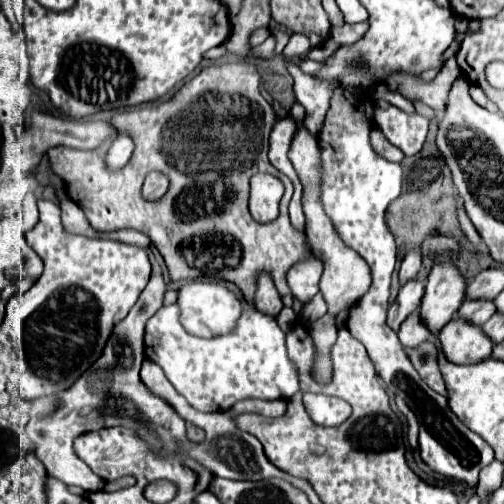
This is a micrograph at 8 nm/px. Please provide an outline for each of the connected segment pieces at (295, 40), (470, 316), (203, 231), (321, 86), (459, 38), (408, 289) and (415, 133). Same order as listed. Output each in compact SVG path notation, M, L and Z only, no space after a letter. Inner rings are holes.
M291 34L291 40L289 40L289 44L285 46L283 56L285 56L287 60L291 60L293 56L301 56L301 54L305 54L307 50L309 50L309 40L307 40L303 34Z
M473 300L473 302L463 302L457 318L473 324L473 326L483 326L495 312L495 306L491 300Z
M221 64L221 66L209 66L201 70L191 82L185 82L179 92L159 104L159 106L145 106L145 108L133 108L121 114L111 116L107 122L117 134L127 134L135 142L133 156L129 164L119 172L109 172L105 168L103 156L105 150L93 148L93 150L75 150L69 146L57 146L49 148L49 160L53 172L65 180L65 184L77 192L77 204L83 208L89 224L99 232L113 232L121 228L133 228L151 238L155 248L161 252L171 282L177 280L193 280L195 276L207 276L207 278L221 278L233 282L245 296L249 304L253 304L255 296L255 272L267 270L281 296L289 294L289 286L285 282L287 270L305 258L309 246L305 234L297 232L287 214L289 200L293 196L293 184L287 176L277 172L277 168L269 162L267 150L269 150L269 134L275 124L275 112L271 106L267 106L267 100L261 96L259 90L259 74L251 64ZM201 166L211 166L211 170L201 172ZM151 170L163 172L171 186L169 192L159 202L145 202L141 196L141 186L145 180L145 174ZM257 172L267 172L277 176L285 184L285 194L281 200L279 216L269 224L257 224L247 208L249 198L249 178Z
M287 62L287 70L293 74L293 78L297 80L297 88L303 88L305 92L309 90L309 96L297 96L297 102L305 108L305 126L307 130L317 136L323 116L329 108L329 98L333 94L335 88L339 88L339 82L321 82L321 80L313 80L309 76L305 76L293 62Z
M458 14L455 15L454 18L454 26L456 29L456 38L455 41L458 44L461 44L464 40L464 34L467 30L468 24L470 23L471 20L467 18L463 18L463 16L459 16Z
M419 280L407 282L399 290L399 296L397 296L388 309L387 325L397 332L399 326L401 326L401 322L419 308L423 292L425 292L425 284L423 282L419 282Z
M375 100L375 124L383 130L387 140L397 146L405 156L413 156L421 150L429 120L419 114L405 114L385 100Z

